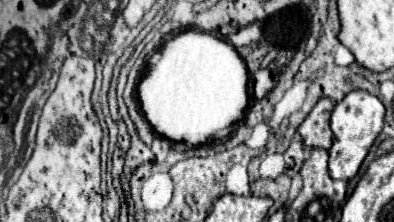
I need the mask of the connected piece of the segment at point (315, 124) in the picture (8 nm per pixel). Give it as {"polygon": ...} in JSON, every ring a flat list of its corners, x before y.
{"polygon":[[323,96,313,110,309,112,309,116,301,122,301,126,297,128,297,132,303,136,303,142,311,148,325,148,329,150,333,144,333,132,329,128,329,116,333,110,335,102,327,96]]}

